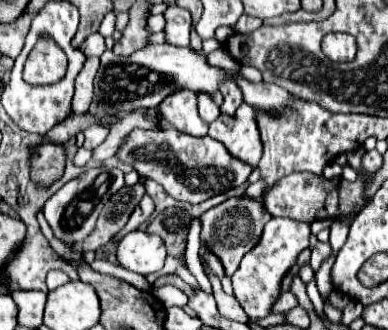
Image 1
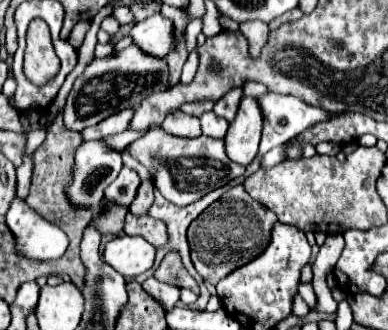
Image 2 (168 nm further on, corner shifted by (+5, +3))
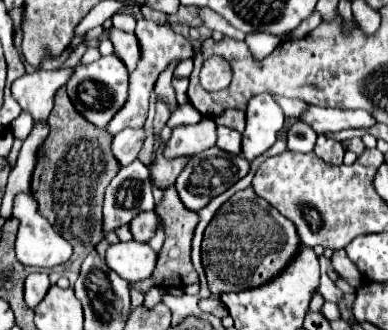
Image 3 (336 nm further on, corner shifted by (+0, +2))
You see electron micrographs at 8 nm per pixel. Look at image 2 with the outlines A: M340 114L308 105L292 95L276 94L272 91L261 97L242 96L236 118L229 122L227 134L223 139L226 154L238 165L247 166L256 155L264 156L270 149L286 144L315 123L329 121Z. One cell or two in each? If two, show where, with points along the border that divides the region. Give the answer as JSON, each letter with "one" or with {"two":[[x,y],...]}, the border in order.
{"A":{"two":[[257,97],[263,115],[258,154]]}}

